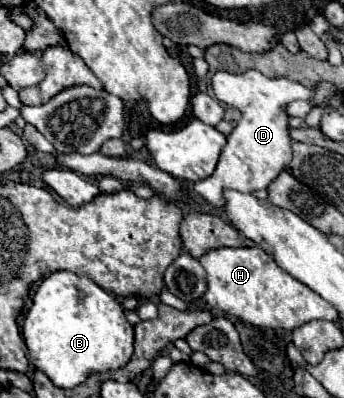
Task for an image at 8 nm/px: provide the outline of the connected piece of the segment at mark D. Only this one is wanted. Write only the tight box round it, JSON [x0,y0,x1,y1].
[194,70,312,208]

